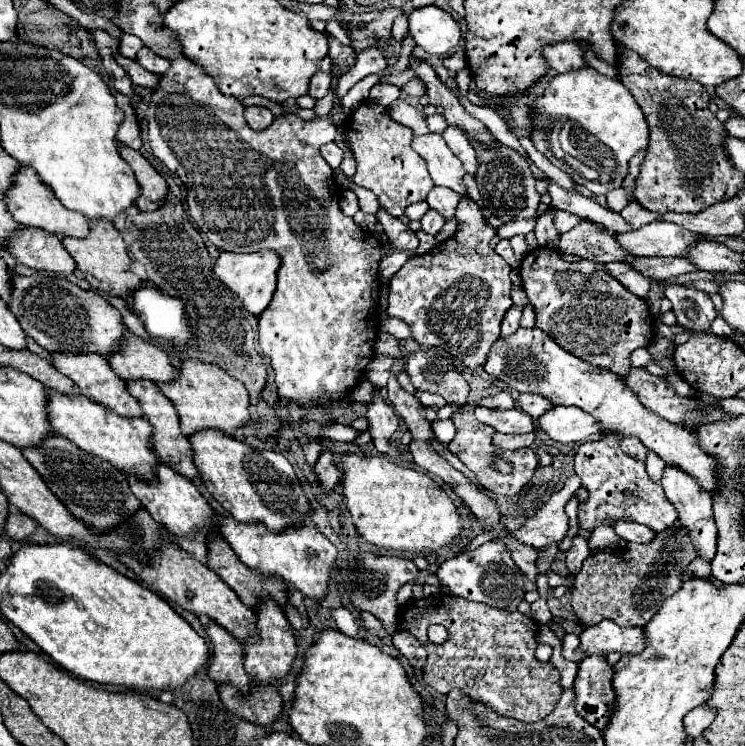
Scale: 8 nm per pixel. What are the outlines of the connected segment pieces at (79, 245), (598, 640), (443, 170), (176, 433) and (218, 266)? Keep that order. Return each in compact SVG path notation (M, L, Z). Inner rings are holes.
M95 220L95 224L91 224L89 236L83 240L63 238L63 246L73 256L77 268L83 272L87 282L103 294L125 298L125 296L131 296L137 288L145 286L145 282L131 272L131 256L119 230L113 224L107 224L107 220Z
M603 620L581 632L581 650L589 654L639 654L645 650L645 630L639 626L619 626L613 620Z
M427 132L427 134L421 134L421 136L413 136L411 146L421 158L427 160L431 180L437 186L447 186L447 188L455 190L457 194L465 194L465 186L463 186L465 170L463 170L463 164L447 148L441 134Z
M129 380L127 386L129 386L129 392L141 402L143 418L147 418L153 426L153 432L155 432L153 450L159 456L159 460L189 480L197 478L199 470L195 468L195 462L193 462L193 448L191 448L189 438L179 430L179 414L177 414L175 406L171 404L171 400L151 380Z
M273 250L249 252L249 254L221 252L221 256L215 262L215 274L219 276L219 280L223 280L227 284L227 288L237 292L237 296L243 300L243 306L251 314L261 314L273 298L273 292L275 292L275 286L277 286L279 266L281 266L281 258Z

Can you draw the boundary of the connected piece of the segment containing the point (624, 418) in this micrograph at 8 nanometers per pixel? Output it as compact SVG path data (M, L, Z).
M519 328L507 338L499 338L493 342L487 364L483 364L485 372L497 376L507 382L509 388L517 392L539 392L553 400L555 406L579 406L585 412L593 414L603 430L613 430L623 436L637 436L649 450L657 452L667 464L679 464L679 468L687 470L695 476L707 492L715 488L715 460L707 456L697 444L695 436L679 424L671 424L659 414L643 408L635 394L625 388L617 374L607 372L603 368L591 366L585 360L575 358L565 352L553 338L549 338L539 328Z

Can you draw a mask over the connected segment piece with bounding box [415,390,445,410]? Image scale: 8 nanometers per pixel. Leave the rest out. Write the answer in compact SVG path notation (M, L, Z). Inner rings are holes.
M415 390L415 396L419 398L419 402L421 402L423 406L429 406L429 408L433 408L433 410L445 406L445 400L443 400L441 396L435 396L435 394L429 394L429 392L423 392L423 390Z

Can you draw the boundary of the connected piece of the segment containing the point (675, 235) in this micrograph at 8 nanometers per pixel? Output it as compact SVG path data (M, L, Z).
M661 220L639 230L619 234L617 240L633 256L685 256L695 244L707 242L701 234Z

